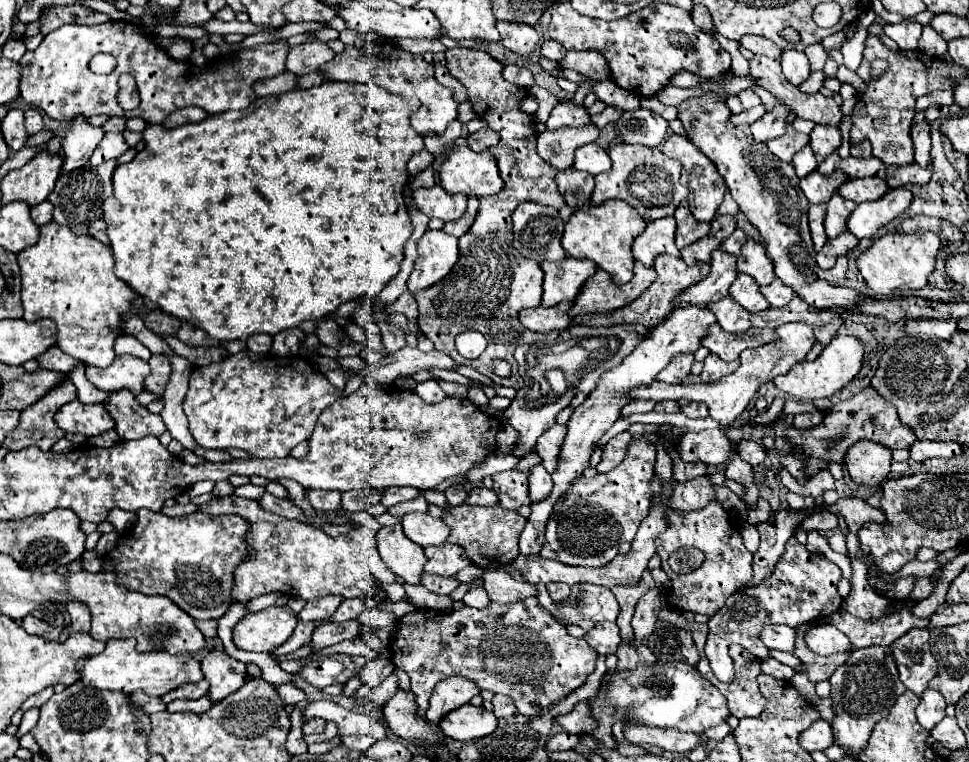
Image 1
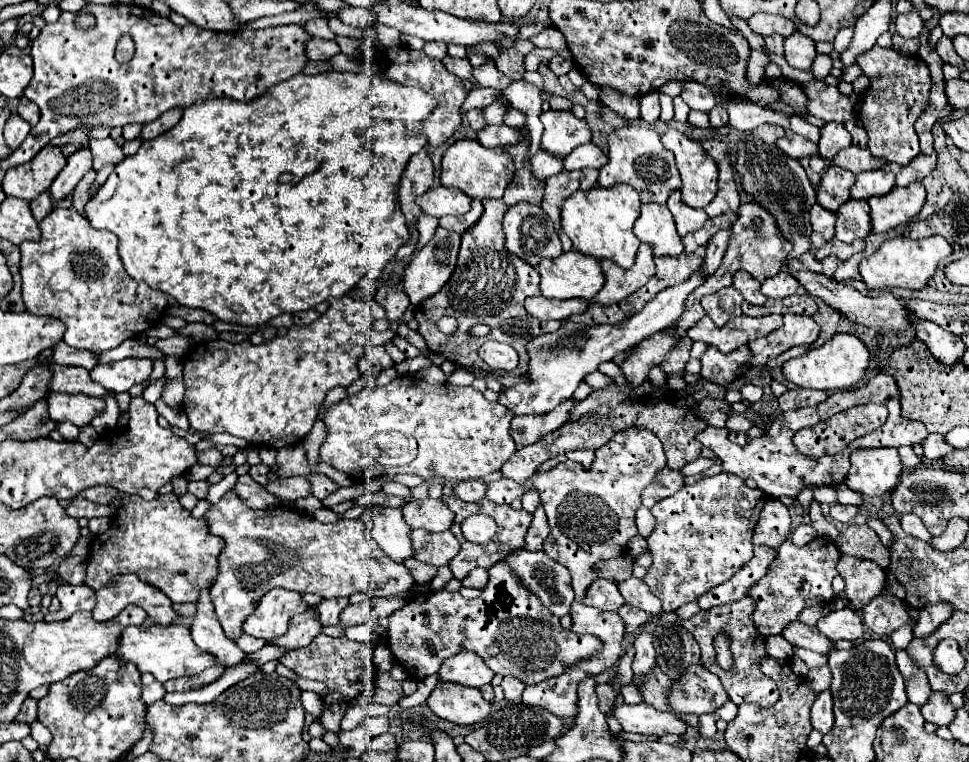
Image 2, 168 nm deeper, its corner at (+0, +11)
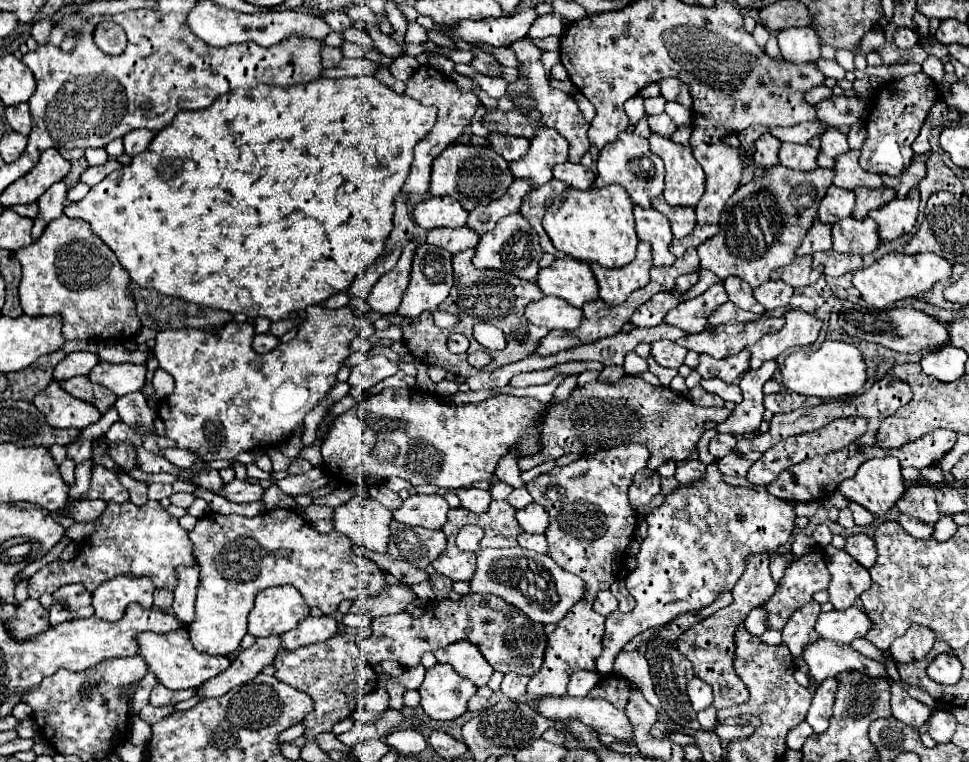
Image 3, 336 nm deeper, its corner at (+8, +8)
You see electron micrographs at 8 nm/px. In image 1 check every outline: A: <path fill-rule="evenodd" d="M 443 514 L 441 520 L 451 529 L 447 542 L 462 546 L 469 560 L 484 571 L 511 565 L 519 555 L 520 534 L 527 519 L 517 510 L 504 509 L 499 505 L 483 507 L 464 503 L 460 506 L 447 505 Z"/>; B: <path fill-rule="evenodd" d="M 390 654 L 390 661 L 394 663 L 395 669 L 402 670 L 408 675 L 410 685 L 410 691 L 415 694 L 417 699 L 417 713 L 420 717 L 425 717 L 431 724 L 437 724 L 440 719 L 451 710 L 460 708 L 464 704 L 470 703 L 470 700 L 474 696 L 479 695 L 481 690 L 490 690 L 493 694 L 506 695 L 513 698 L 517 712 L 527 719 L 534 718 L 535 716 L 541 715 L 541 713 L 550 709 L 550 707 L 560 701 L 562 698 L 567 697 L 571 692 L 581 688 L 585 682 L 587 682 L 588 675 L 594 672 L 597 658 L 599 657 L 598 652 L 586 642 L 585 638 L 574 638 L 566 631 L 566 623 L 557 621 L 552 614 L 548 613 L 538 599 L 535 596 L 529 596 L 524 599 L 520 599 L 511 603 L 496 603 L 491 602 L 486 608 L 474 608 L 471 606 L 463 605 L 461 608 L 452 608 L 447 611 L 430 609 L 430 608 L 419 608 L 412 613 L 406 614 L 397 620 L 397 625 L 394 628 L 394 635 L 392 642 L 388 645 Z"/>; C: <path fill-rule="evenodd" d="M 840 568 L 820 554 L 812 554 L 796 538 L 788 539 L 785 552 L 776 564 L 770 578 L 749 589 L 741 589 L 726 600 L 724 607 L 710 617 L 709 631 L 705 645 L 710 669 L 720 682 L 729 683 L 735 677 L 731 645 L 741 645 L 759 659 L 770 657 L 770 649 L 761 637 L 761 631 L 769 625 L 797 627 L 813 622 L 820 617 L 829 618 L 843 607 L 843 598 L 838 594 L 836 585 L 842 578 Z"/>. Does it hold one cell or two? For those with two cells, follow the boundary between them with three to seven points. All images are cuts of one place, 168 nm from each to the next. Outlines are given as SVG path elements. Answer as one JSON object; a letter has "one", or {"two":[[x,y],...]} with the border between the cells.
{"A":"one","B":{"two":[[481,689],[469,677],[460,675],[444,677],[433,688],[428,698],[425,716]]},"C":"one"}

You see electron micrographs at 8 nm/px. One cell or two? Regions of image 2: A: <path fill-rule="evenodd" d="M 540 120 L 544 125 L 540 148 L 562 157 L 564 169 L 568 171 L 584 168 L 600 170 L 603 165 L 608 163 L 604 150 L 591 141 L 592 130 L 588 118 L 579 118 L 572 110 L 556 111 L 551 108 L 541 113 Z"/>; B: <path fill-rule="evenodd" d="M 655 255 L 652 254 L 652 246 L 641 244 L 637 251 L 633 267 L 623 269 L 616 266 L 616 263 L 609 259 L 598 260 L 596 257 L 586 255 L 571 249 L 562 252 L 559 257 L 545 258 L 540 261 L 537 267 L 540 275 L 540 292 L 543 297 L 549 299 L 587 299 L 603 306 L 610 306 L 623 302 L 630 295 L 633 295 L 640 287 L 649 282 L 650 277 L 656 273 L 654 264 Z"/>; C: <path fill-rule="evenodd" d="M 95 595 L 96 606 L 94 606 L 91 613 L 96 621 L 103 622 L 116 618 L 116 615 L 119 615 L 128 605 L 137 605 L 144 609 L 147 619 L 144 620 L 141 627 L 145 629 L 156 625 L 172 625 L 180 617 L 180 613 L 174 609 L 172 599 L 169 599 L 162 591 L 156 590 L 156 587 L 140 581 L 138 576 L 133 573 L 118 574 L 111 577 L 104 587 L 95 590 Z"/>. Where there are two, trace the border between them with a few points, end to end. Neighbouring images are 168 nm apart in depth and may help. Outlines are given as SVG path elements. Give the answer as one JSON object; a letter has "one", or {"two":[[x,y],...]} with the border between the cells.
{"A":{"two":[[590,141],[579,144],[563,158]]},"B":{"two":[[600,260],[599,265],[604,282],[589,300]]},"C":"one"}

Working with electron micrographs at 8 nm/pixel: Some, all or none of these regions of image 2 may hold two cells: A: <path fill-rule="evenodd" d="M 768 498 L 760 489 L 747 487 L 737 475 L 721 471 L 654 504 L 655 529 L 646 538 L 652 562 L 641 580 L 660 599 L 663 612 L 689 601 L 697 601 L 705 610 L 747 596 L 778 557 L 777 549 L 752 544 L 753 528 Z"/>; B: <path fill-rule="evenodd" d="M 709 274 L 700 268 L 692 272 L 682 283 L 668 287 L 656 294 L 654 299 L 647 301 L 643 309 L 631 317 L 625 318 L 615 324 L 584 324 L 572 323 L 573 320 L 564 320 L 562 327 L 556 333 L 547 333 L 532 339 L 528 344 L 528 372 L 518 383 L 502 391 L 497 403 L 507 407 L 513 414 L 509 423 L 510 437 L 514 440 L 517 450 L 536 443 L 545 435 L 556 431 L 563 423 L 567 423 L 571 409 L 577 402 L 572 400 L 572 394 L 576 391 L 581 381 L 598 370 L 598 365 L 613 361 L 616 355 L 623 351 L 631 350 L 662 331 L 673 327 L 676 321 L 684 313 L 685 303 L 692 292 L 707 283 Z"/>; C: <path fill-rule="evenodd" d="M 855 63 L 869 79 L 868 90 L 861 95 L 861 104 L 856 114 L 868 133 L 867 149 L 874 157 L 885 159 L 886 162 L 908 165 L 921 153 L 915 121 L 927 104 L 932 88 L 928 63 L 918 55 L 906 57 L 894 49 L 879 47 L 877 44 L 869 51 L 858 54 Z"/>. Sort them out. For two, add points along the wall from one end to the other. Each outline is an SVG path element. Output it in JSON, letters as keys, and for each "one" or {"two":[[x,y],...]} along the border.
{"A":{"two":[[753,545],[751,557],[729,578],[716,584],[704,593],[698,601]]},"B":{"two":[[571,399],[544,414],[513,416]]},"C":"one"}

